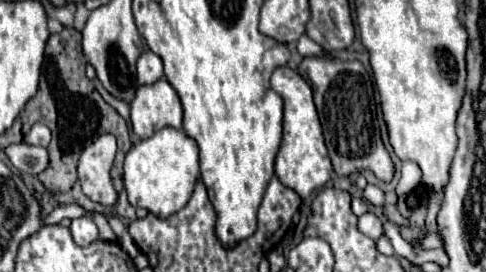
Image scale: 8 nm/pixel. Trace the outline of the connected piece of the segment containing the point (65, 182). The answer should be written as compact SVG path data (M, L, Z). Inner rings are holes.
M63 28L63 32L51 34L45 48L45 62L41 68L39 90L21 110L23 132L27 132L35 122L43 122L53 132L51 144L47 148L51 156L51 164L45 172L39 174L39 180L51 194L71 190L71 186L77 180L77 160L83 146L89 144L93 138L97 138L101 132L113 132L117 136L117 146L119 146L117 172L111 172L113 178L123 176L123 158L131 148L127 122L117 114L115 108L111 108L101 98L101 94L91 84L91 80L85 76L85 66L87 60L81 50L81 34L75 28Z

